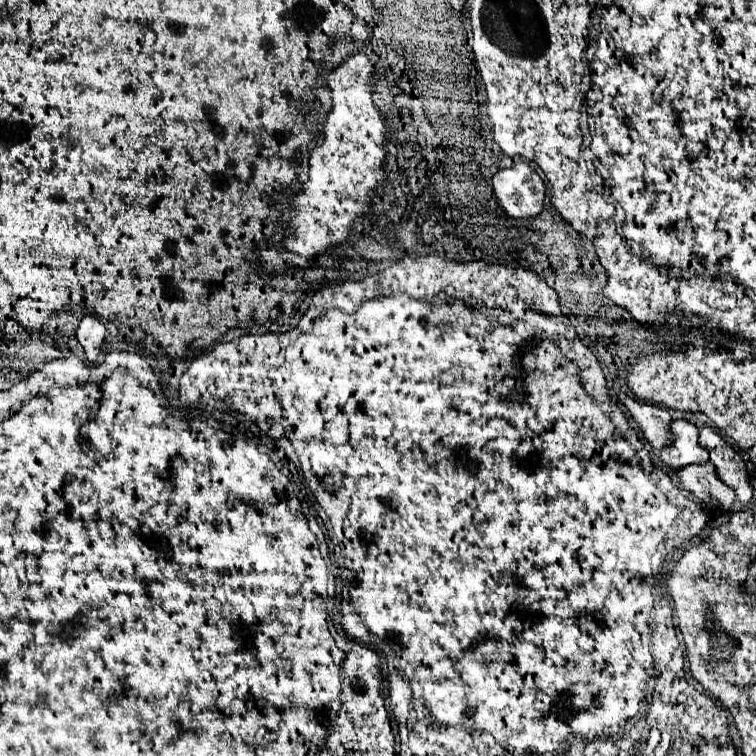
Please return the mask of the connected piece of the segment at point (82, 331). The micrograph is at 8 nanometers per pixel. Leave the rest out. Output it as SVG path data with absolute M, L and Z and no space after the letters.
M88 314L88 316L82 318L82 322L76 330L76 338L84 346L90 364L96 364L98 354L100 354L102 344L104 344L104 336L106 336L106 328L96 316Z

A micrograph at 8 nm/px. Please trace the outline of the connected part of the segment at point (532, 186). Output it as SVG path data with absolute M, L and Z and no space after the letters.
M516 162L512 168L498 170L492 182L502 208L510 216L530 218L542 212L546 186L528 162Z

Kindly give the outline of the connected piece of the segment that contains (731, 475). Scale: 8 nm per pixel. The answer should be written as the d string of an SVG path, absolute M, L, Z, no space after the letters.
M710 426L700 428L700 446L708 450L710 462L716 466L722 482L736 492L736 498L742 504L748 504L752 498L752 486L742 456Z

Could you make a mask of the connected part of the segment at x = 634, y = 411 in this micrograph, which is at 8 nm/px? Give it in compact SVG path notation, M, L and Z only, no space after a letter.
M618 392L618 400L620 400L620 404L626 406L632 420L642 430L646 442L654 450L660 450L662 446L672 442L672 436L668 432L668 424L672 422L672 416L664 408L660 408L660 406L642 406L640 400L630 398L624 392Z

